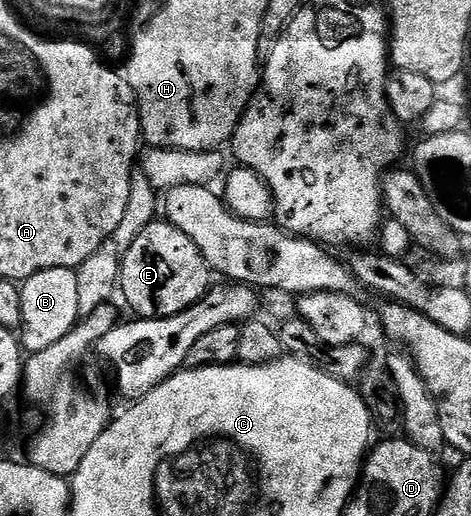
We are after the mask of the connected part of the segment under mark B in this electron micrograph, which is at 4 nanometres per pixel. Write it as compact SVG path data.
M45 268L45 272L37 272L23 281L19 291L21 292L21 324L17 337L19 345L23 347L28 355L45 352L45 348L53 348L53 344L57 344L57 340L65 340L65 336L69 336L69 332L79 323L81 315L75 270Z

